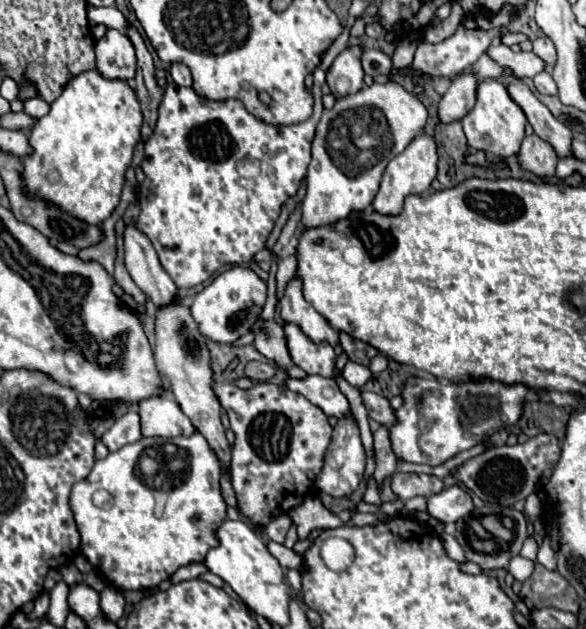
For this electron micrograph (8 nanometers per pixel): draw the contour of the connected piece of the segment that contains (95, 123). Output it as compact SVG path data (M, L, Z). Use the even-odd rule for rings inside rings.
M97 70L71 78L63 94L51 104L49 114L29 134L35 150L23 160L23 178L29 194L53 202L87 224L101 224L119 204L125 172L141 140L141 126L141 104L127 80L109 80Z

